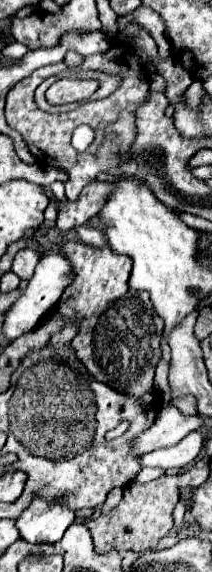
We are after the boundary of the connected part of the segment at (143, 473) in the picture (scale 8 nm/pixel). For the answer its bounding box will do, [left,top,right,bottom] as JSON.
[133,467,165,483]

